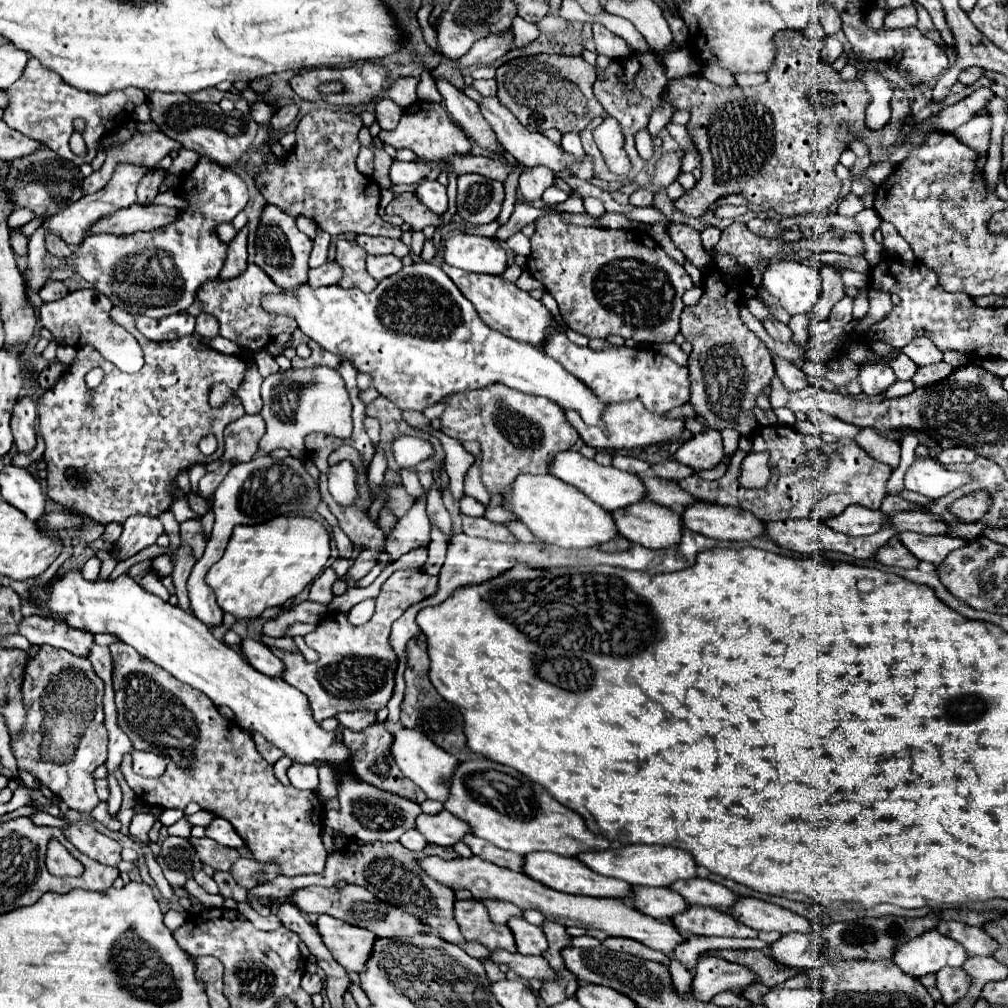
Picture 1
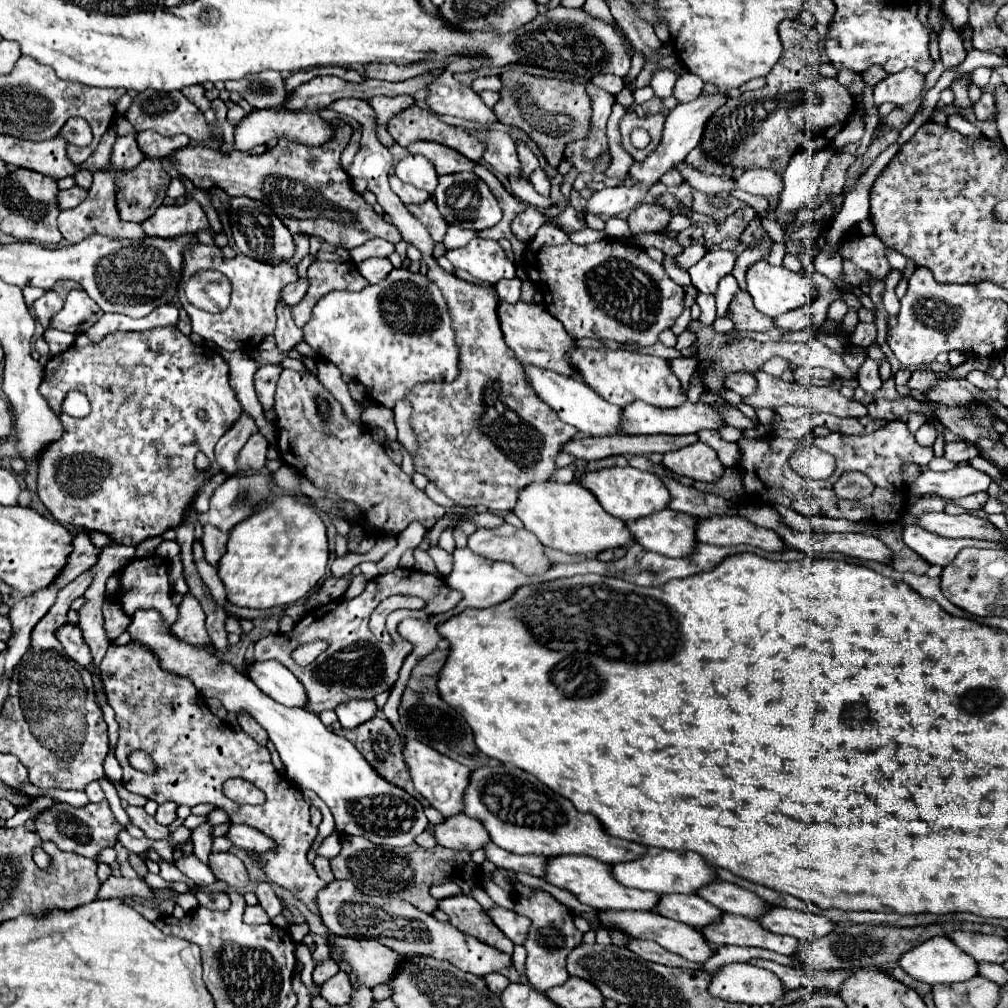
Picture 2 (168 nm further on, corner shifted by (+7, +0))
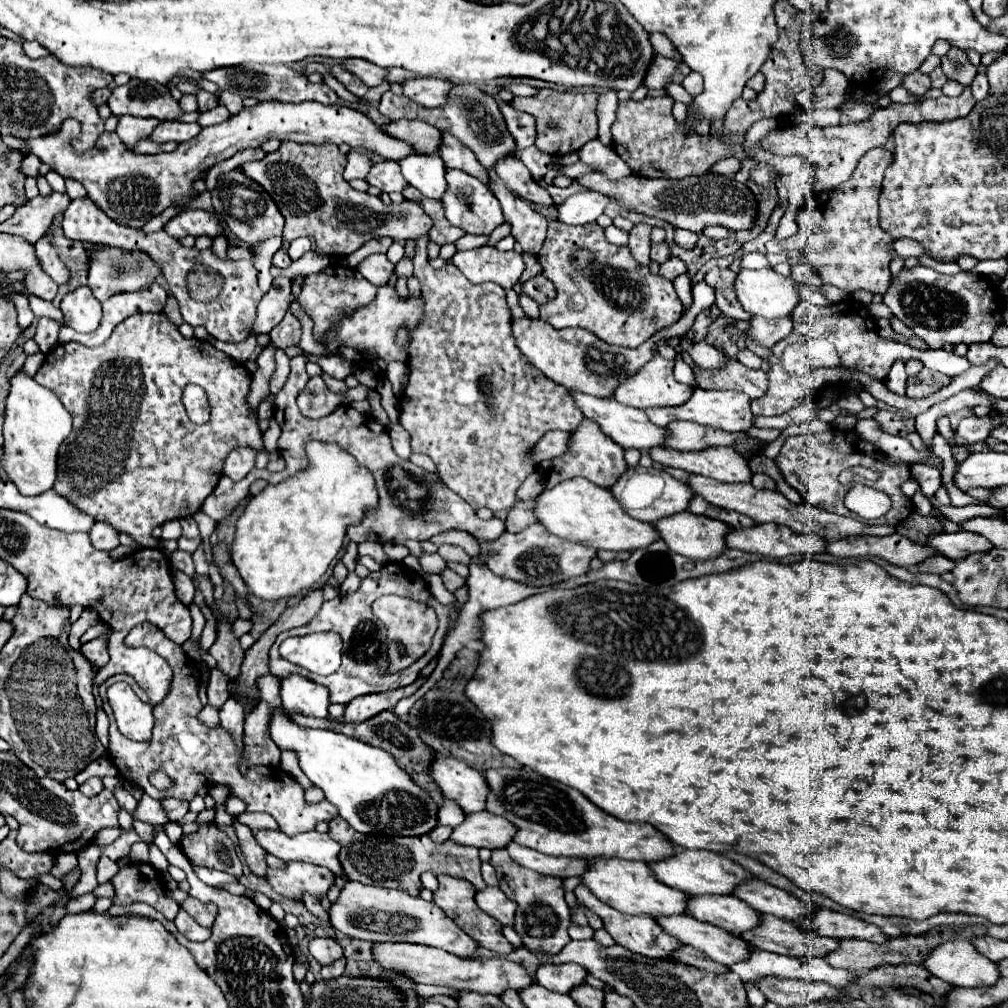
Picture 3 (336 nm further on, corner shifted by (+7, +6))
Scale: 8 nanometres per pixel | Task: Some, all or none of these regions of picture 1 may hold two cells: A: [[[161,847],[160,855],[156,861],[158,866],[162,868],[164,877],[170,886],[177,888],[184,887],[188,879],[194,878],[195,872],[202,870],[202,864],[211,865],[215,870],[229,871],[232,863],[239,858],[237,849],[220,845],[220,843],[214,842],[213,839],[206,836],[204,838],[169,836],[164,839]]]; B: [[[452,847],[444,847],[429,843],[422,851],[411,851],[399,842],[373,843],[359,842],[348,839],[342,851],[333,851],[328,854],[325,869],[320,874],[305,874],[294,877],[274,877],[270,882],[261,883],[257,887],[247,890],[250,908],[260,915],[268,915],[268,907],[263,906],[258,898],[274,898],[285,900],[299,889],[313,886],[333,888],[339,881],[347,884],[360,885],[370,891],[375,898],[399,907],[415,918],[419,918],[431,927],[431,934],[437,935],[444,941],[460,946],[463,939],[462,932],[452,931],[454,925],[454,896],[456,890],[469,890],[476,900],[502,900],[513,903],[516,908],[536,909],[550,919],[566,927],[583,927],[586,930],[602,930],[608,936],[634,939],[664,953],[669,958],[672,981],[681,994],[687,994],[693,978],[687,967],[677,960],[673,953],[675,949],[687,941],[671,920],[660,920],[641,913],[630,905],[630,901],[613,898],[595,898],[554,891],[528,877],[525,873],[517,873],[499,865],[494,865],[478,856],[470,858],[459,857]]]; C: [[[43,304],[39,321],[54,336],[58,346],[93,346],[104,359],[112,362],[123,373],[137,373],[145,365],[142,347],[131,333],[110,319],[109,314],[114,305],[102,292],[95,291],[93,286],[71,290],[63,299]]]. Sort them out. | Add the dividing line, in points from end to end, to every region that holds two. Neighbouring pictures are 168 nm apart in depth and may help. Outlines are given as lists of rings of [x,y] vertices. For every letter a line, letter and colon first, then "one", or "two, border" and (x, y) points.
A: two, border (188, 838), (188, 842), (201, 864)
B: two, border (459, 857), (444, 859), (429, 855), (418, 862), (432, 878), (453, 891)
C: one

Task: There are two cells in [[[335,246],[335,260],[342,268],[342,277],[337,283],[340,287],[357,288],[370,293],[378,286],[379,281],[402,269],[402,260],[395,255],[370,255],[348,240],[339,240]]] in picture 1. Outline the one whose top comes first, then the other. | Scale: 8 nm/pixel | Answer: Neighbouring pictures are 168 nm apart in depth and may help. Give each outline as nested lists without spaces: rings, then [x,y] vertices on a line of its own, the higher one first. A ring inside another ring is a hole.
[[[339,240],[335,243],[337,255],[336,263],[342,268],[342,277],[337,285],[343,288],[357,288],[370,293],[379,281],[367,271],[367,253],[362,247],[354,246],[351,242]]]
[[[367,254],[367,271],[376,281],[382,281],[402,269],[402,260],[395,255],[374,256]]]

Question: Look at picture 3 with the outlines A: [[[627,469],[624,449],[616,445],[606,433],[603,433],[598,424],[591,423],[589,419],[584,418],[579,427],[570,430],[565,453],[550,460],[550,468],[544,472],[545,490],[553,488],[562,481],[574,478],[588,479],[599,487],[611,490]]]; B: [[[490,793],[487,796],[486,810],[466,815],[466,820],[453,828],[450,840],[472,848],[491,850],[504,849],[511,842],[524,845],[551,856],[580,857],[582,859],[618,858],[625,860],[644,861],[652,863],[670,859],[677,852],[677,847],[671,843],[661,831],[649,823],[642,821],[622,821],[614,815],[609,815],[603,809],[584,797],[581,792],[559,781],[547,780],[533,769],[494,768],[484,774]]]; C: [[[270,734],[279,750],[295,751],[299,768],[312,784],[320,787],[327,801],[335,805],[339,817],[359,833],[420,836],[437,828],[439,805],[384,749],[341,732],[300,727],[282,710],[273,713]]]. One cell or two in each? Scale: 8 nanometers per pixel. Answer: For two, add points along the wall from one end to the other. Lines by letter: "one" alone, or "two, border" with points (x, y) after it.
A: one
B: two, border (485, 810), (507, 818), (517, 828), (513, 838), (514, 841)
C: one

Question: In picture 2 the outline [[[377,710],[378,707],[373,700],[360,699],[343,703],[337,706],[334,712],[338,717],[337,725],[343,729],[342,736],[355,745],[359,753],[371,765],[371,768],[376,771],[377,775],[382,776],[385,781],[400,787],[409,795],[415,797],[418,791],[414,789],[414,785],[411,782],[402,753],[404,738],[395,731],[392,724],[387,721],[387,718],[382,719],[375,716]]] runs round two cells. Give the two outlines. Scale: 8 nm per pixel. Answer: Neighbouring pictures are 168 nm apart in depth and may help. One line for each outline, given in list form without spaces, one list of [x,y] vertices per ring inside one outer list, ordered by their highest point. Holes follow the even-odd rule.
[[[360,699],[351,702],[343,703],[334,709],[337,714],[337,725],[342,729],[353,729],[370,721],[375,716],[378,707],[373,700]]]
[[[373,717],[370,721],[366,721],[363,724],[359,724],[358,727],[353,729],[343,729],[342,736],[345,739],[351,741],[353,745],[359,750],[359,753],[363,755],[367,763],[371,765],[377,775],[382,776],[382,779],[392,783],[396,787],[400,787],[412,797],[417,795],[418,791],[414,789],[414,785],[411,782],[411,777],[405,766],[405,761],[403,757],[403,747],[404,747],[404,738],[395,731],[395,728],[392,726],[387,718]]]

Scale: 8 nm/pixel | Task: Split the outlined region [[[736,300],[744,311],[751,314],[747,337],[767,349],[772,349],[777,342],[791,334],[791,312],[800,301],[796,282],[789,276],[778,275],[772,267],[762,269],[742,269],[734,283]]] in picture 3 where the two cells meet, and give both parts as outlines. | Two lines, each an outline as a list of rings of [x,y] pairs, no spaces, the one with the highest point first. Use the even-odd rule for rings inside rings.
[[[772,267],[739,271],[734,283],[734,293],[744,311],[767,320],[790,316],[800,301],[796,282],[790,276],[778,275]]]
[[[752,316],[749,320],[747,337],[767,349],[791,334],[790,316],[767,320],[765,317]]]

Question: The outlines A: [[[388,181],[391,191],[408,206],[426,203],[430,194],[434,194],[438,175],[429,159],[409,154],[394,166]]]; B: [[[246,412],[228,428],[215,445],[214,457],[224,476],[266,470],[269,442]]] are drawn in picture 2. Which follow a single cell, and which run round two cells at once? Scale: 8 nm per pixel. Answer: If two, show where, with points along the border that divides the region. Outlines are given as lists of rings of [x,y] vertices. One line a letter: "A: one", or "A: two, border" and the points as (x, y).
A: two, border (393, 172), (402, 182), (410, 183), (417, 188), (426, 190), (429, 194)
B: two, border (256, 432), (244, 443), (238, 452), (238, 472)

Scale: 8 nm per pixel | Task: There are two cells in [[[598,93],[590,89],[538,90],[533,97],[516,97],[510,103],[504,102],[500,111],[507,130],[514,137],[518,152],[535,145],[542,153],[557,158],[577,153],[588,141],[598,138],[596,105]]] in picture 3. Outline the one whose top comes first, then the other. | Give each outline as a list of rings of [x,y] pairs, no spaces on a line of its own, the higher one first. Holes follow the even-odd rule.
[[[548,88],[538,90],[537,95],[533,97],[514,96],[510,105],[535,118],[537,135],[534,145],[542,153],[559,158],[579,152],[588,141],[598,138],[597,100],[598,93],[590,89],[557,91]]]
[[[504,102],[500,107],[507,130],[514,137],[518,152],[525,150],[536,141],[536,122],[531,114],[518,111],[510,103]]]

